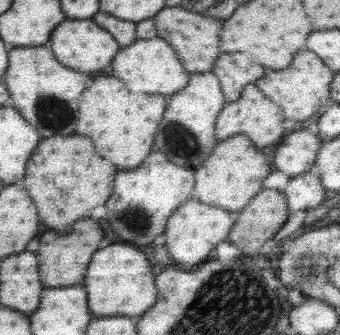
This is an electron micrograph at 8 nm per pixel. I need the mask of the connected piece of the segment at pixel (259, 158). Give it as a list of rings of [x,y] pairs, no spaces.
[[[232,136],[216,145],[212,154],[194,173],[192,197],[228,212],[240,212],[262,188],[262,183],[271,174],[272,167],[266,155],[256,148],[246,136]]]

